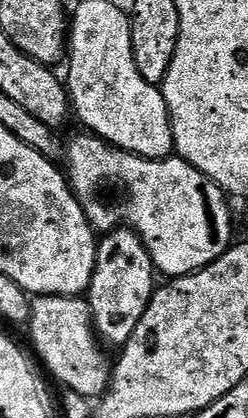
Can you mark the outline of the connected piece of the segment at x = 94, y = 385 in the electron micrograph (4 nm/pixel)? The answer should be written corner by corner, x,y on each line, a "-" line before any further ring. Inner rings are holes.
39,296
33,301
30,322
28,325
30,340
34,343
34,348
38,351
40,359
46,363
46,368
63,384
66,388
71,388
72,393
87,398
101,397
110,384
112,375
112,360
109,360
102,351
103,345
100,343
94,325
90,318
90,305
85,299
72,296

